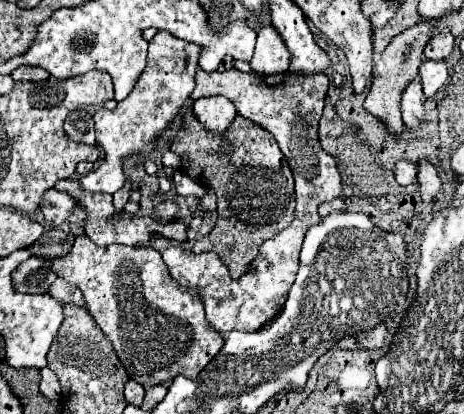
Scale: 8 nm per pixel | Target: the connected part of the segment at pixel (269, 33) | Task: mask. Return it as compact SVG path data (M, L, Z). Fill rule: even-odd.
M271 24L261 26L261 30L257 32L255 54L249 62L249 66L257 74L267 76L267 74L287 72L289 62L291 62L291 54L287 50L283 38L279 36L279 32Z

